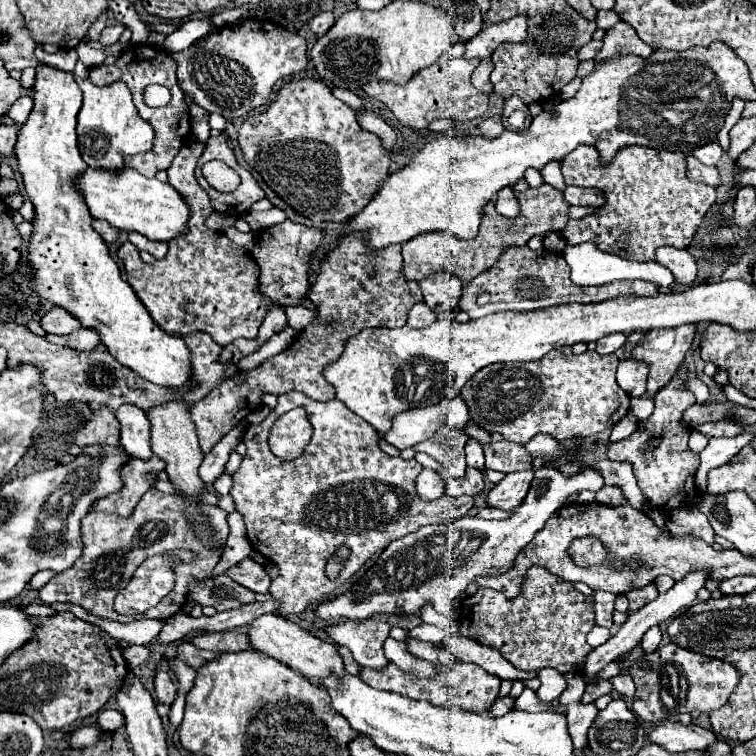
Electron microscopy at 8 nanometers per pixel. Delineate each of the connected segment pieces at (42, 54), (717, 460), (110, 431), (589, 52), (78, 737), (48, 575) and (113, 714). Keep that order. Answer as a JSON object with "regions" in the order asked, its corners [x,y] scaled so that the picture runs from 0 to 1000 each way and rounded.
{"regions":[[[[56,57],[48,60],[48,75],[50,75],[53,83],[61,83],[61,86],[69,86],[69,89],[77,89],[77,91],[90,94],[90,97],[98,94],[101,81],[103,81],[99,63],[90,66],[79,65],[75,70],[66,71],[58,67]]],[[[981,573],[974,578],[942,578],[934,589],[934,594],[926,599],[926,626],[921,626],[921,642],[926,652],[931,652],[934,642],[934,626],[944,618],[952,618],[963,612],[984,589],[992,586],[997,575],[995,573]]],[[[132,541],[132,546],[124,546],[122,554],[106,570],[101,570],[98,586],[106,591],[114,589],[159,591],[159,560],[143,541]]],[[[780,54],[778,60],[772,60],[770,65],[767,65],[767,70],[765,70],[765,78],[767,81],[778,81],[778,78],[786,78],[786,73],[794,67],[794,62],[796,62],[796,54]]],[[[116,959],[116,962],[106,962],[101,964],[101,970],[95,970],[93,975],[93,985],[95,988],[111,988],[111,985],[124,985],[132,975],[132,964],[127,959]]],[[[50,755],[50,758],[40,766],[40,776],[42,776],[42,779],[53,779],[53,776],[58,776],[71,761],[74,761],[71,755]]],[[[135,938],[127,948],[127,959],[135,964],[135,967],[153,967],[164,959],[164,948],[159,940],[153,938]]]]}

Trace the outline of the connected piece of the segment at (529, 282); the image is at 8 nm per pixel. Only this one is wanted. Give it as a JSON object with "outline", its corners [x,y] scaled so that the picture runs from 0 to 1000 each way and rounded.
{"outline":[[[669,327],[661,343],[643,358],[632,361],[624,372],[614,374],[608,409],[622,417],[622,422],[632,422],[656,411],[704,411],[720,409],[741,401],[794,401],[817,390],[847,390],[847,393],[865,393],[873,382],[857,372],[810,372],[794,380],[765,380],[757,377],[751,348],[746,345],[743,335],[717,329],[701,332],[698,327]]]}

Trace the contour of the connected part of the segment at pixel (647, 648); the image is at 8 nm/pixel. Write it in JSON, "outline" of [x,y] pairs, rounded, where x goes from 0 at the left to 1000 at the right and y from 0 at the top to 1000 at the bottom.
{"outline":[[[873,829],[857,832],[854,840],[852,840],[849,848],[847,848],[852,864],[865,864],[865,861],[870,858],[870,853],[873,853],[873,845],[876,845],[876,835],[873,835]]]}

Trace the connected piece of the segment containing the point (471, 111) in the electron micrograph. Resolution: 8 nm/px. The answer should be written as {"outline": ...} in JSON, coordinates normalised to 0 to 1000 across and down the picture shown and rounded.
{"outline":[[[585,73],[574,86],[550,97],[550,102],[540,107],[540,112],[519,112],[516,107],[492,107],[481,112],[479,118],[492,131],[505,134],[532,165],[545,171],[563,171],[574,157],[582,157],[582,155],[619,160],[619,157],[638,155],[646,142],[646,126],[635,123],[622,110],[622,99],[632,89],[632,83],[635,78],[619,81],[614,75]]]}

